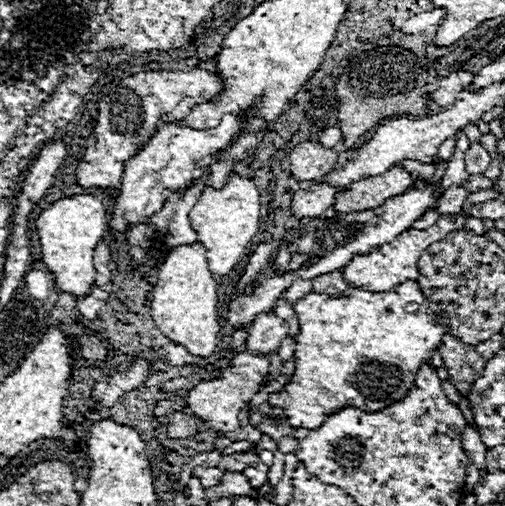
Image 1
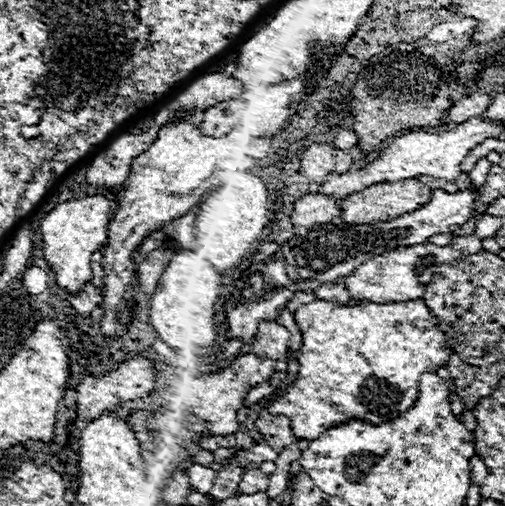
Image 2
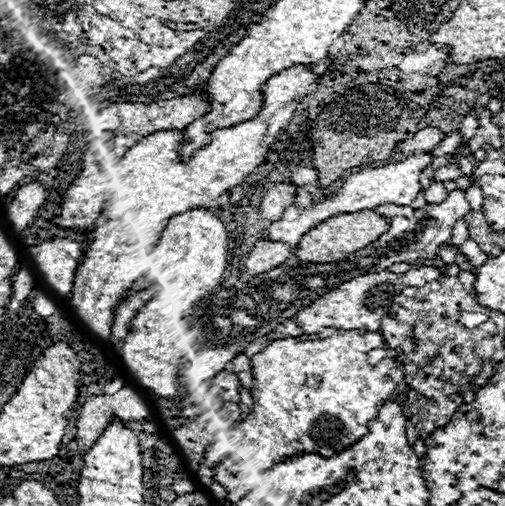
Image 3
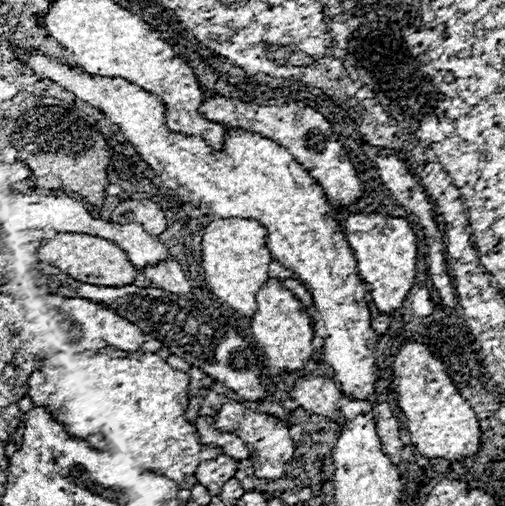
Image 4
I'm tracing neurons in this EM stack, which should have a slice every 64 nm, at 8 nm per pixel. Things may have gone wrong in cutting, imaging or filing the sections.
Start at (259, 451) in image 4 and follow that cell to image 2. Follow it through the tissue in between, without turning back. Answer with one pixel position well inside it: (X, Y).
(214, 399)

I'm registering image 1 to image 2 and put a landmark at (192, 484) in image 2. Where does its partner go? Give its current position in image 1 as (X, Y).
(195, 483)

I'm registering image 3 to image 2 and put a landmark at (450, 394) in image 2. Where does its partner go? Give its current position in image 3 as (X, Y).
(403, 429)

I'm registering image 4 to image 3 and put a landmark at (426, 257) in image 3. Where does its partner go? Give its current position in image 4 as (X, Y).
(3, 271)

